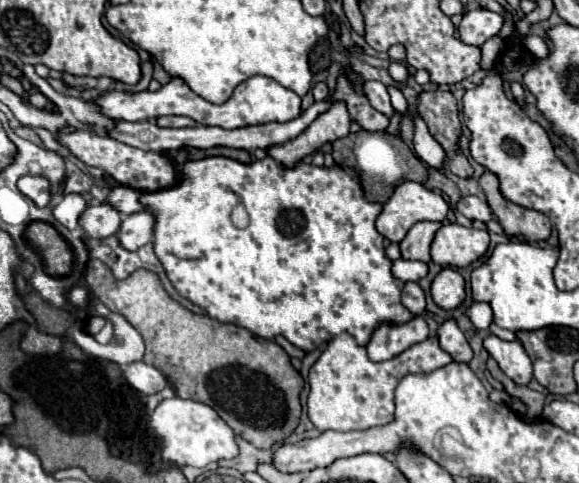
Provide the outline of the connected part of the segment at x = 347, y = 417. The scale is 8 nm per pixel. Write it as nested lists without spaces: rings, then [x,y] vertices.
[[[351,334],[333,338],[321,358],[309,372],[309,402],[307,414],[319,432],[325,430],[367,430],[389,424],[393,420],[393,390],[407,374],[429,374],[451,362],[451,356],[441,350],[437,336],[431,336],[391,360],[371,362],[365,346],[359,346]]]

